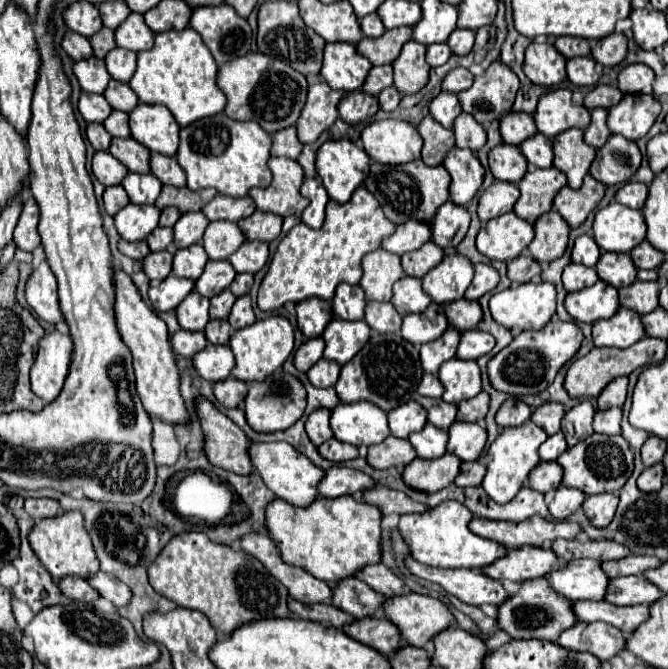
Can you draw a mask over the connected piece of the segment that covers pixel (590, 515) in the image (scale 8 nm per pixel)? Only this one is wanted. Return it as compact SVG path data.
M618 492L588 496L582 504L586 518L596 528L606 528L612 522L616 506L618 506Z

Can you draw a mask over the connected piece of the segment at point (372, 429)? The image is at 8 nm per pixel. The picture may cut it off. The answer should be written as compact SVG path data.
M372 402L338 404L332 410L330 426L336 440L354 446L380 444L386 436L390 436L386 412L378 410Z

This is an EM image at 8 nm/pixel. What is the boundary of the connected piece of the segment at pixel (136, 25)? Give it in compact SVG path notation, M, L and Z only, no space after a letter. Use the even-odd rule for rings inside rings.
M132 14L116 28L116 44L132 52L150 50L154 46L154 32L146 26L142 14Z

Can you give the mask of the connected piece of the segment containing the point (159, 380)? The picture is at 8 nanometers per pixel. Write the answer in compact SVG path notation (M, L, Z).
M114 266L114 290L116 290L116 304L114 304L116 326L118 326L118 332L120 332L122 342L124 342L124 344L128 346L128 350L132 352L132 358L134 358L134 372L136 372L136 390L138 390L138 394L140 394L140 398L142 398L142 404L144 404L146 412L148 412L152 418L158 416L158 418L162 418L162 420L168 422L168 424L186 422L186 420L188 420L188 414L186 414L184 400L182 400L180 390L178 390L178 388L180 388L180 380L178 380L176 356L174 356L174 352L172 352L172 348L170 348L168 330L166 330L164 320L158 318L156 312L150 310L150 308L142 302L142 298L140 298L140 294L138 294L136 286L134 286L134 282L132 282L132 278L130 278L120 266Z

